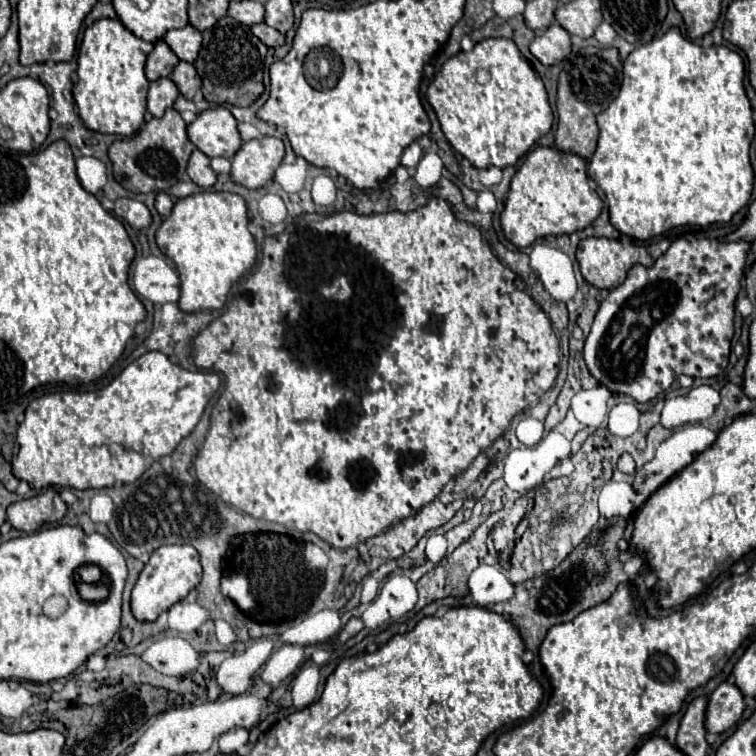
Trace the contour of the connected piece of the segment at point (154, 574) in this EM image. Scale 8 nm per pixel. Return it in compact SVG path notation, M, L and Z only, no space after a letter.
M166 544L160 546L144 566L138 576L138 582L132 590L132 612L138 620L156 620L160 612L168 610L172 604L180 602L192 588L196 588L202 580L200 556L190 544Z

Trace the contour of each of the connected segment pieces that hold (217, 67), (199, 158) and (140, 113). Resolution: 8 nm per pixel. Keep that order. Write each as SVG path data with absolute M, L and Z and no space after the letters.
M230 16L218 20L202 34L204 44L194 66L202 78L202 92L206 100L214 104L250 106L264 92L264 60L268 52L266 44L256 40L248 26L232 20Z
M194 150L190 160L188 160L188 176L194 184L202 188L212 188L216 182L216 174L210 168L210 158L202 154L200 150Z
M100 18L90 28L86 28L80 50L78 50L78 82L74 84L74 100L78 106L78 114L86 128L102 134L118 134L118 136L132 136L140 130L146 114L146 92L148 92L148 80L144 76L144 64L148 58L148 52L152 52L152 44L136 38L132 32L128 32L120 20L112 18Z

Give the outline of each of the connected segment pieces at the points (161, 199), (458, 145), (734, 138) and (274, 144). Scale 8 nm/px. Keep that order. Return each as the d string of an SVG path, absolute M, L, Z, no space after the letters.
M158 192L156 194L156 210L158 210L158 214L162 216L162 218L168 218L170 216L170 212L172 212L172 198L166 194L166 192Z
M486 38L472 52L448 58L426 98L448 142L476 168L514 166L554 122L542 78L508 38Z
M670 28L664 36L654 38L652 42L638 46L630 56L624 60L624 82L620 88L618 98L608 106L608 110L598 114L598 126L600 126L600 138L598 138L598 148L594 156L590 158L588 166L588 176L600 186L600 190L606 194L606 202L610 208L610 222L612 226L634 238L634 240L650 240L654 236L660 236L676 226L708 226L714 222L730 222L732 216L748 204L752 188L754 188L754 170L750 164L750 144L754 138L754 118L752 118L752 106L746 96L744 88L744 76L746 76L746 66L744 60L738 52L726 48L726 46L710 46L702 48L700 44L688 40L680 28Z
M256 138L242 144L232 158L232 180L246 188L262 188L274 178L276 168L284 160L284 144L280 138Z

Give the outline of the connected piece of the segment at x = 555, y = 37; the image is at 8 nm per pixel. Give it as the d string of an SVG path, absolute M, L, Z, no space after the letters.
M554 22L542 36L532 40L530 52L546 66L562 62L568 56L568 32Z

